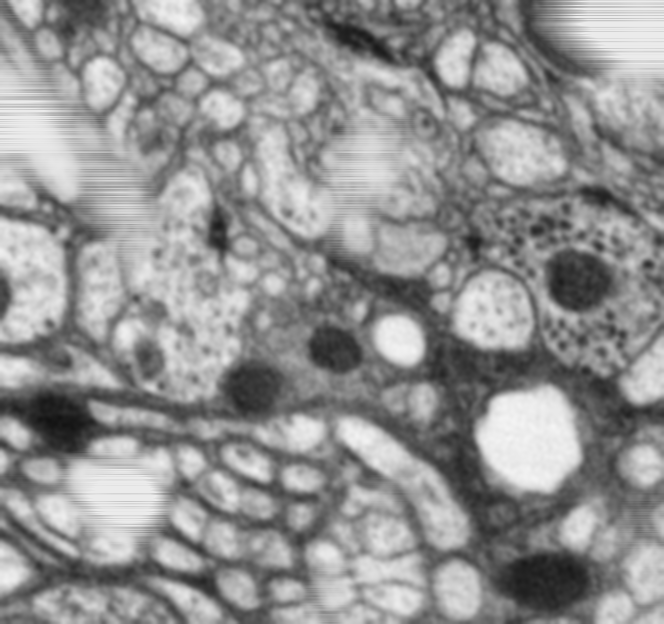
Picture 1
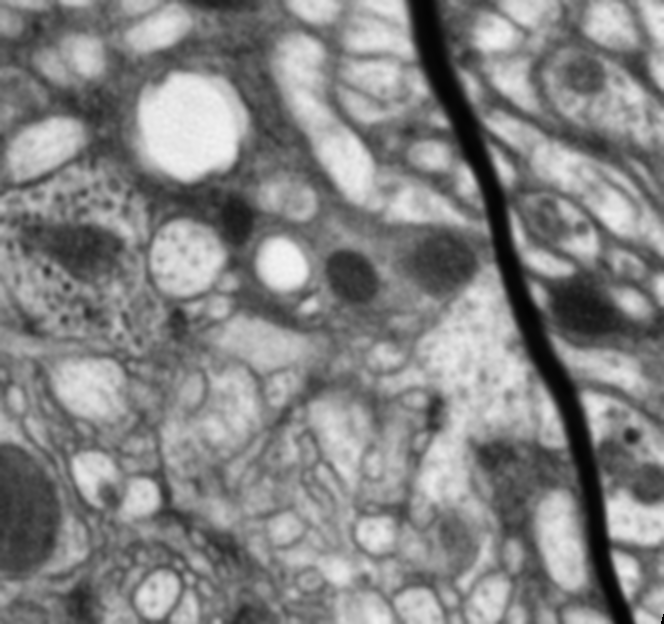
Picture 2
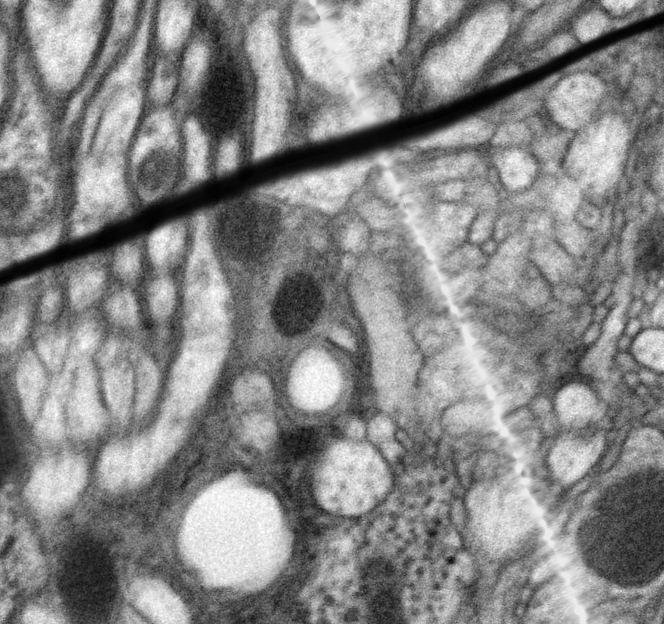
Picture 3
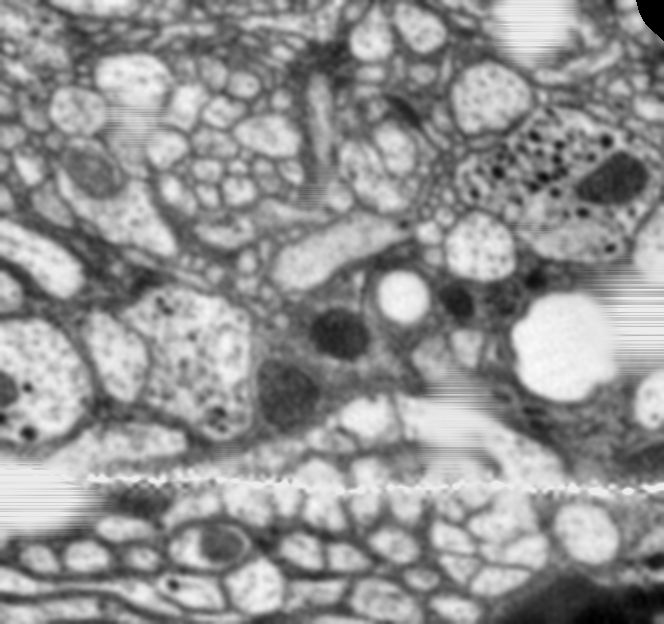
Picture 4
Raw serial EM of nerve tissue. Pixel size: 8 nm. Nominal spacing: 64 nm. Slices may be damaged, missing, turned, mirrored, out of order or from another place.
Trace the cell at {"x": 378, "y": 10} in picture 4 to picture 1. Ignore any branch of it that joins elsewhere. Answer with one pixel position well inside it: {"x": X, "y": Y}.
{"x": 450, "y": 62}

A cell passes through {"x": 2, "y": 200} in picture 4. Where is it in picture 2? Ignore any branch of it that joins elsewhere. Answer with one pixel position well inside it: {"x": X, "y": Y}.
{"x": 546, "y": 622}

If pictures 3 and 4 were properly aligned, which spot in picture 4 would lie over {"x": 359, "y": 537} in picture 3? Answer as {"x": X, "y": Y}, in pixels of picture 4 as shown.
{"x": 532, "y": 230}

